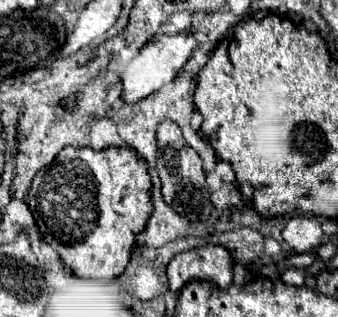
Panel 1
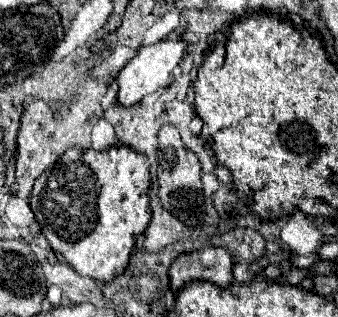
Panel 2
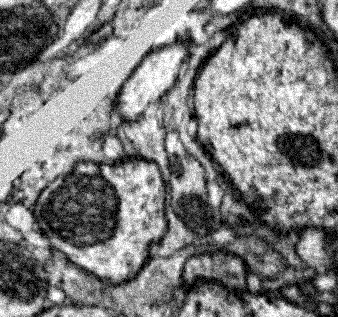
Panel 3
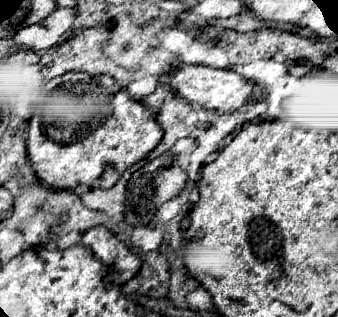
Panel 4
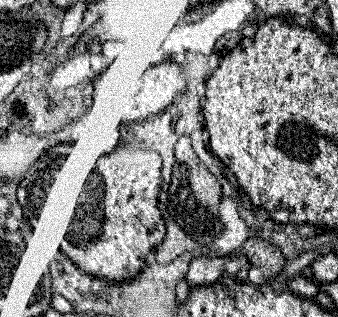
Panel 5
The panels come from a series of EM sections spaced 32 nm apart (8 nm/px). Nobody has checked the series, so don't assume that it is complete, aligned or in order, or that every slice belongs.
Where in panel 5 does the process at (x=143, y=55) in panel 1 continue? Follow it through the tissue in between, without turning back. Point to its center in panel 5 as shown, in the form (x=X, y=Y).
(x=154, y=92)

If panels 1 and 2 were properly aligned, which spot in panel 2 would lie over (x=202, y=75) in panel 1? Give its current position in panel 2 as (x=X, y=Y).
(x=200, y=75)

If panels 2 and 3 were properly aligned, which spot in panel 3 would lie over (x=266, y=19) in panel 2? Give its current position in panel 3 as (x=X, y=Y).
(x=273, y=19)

